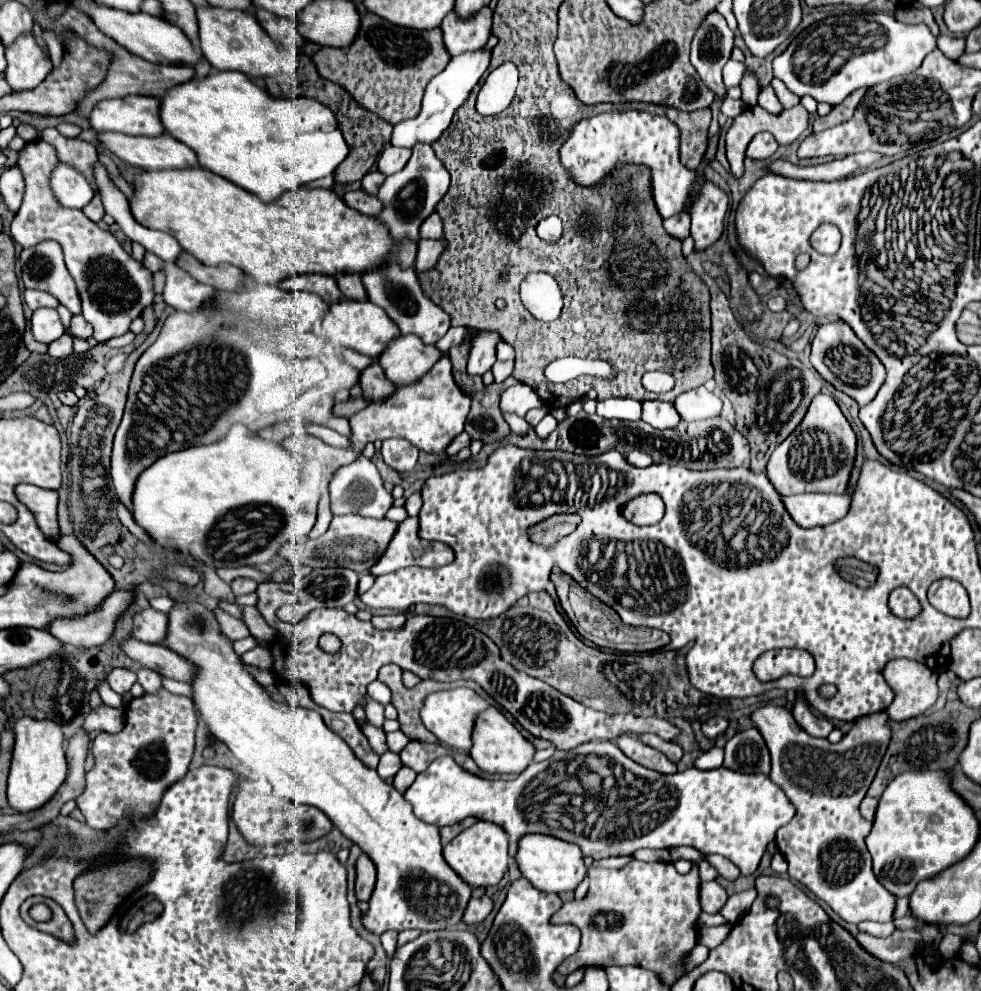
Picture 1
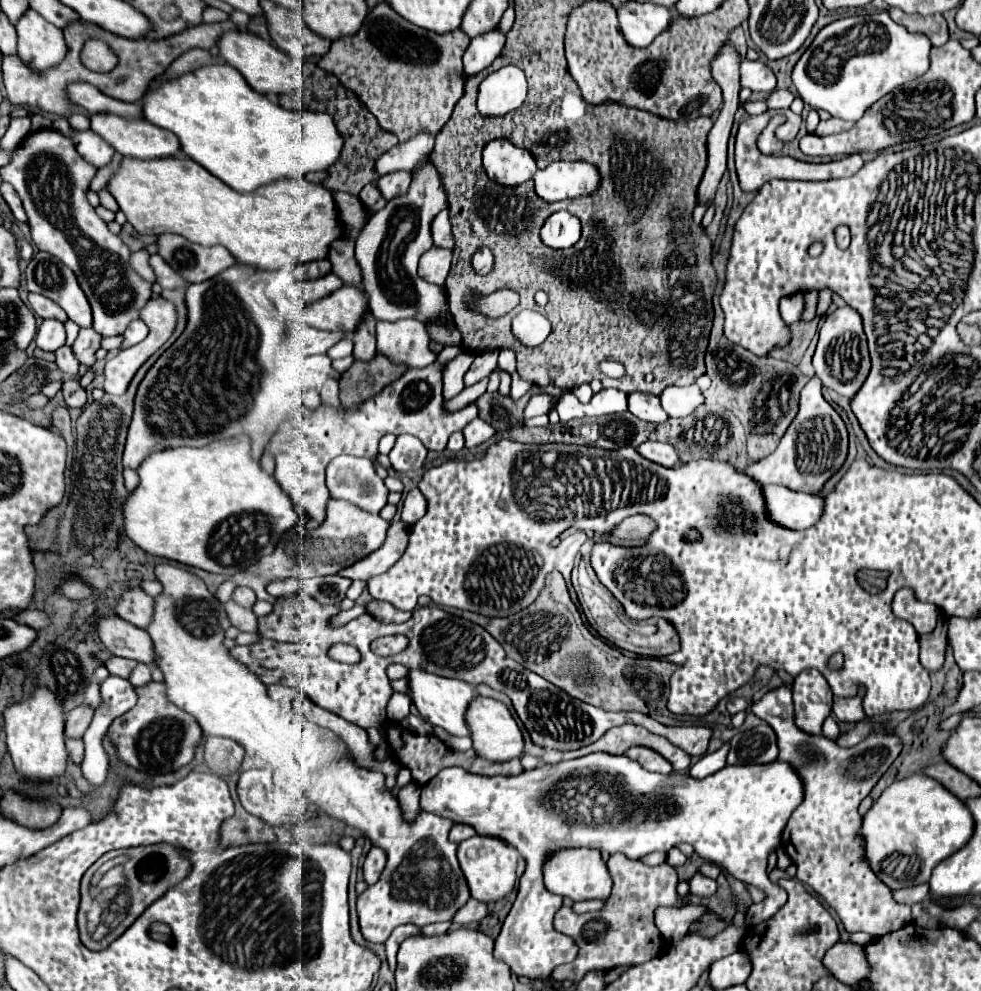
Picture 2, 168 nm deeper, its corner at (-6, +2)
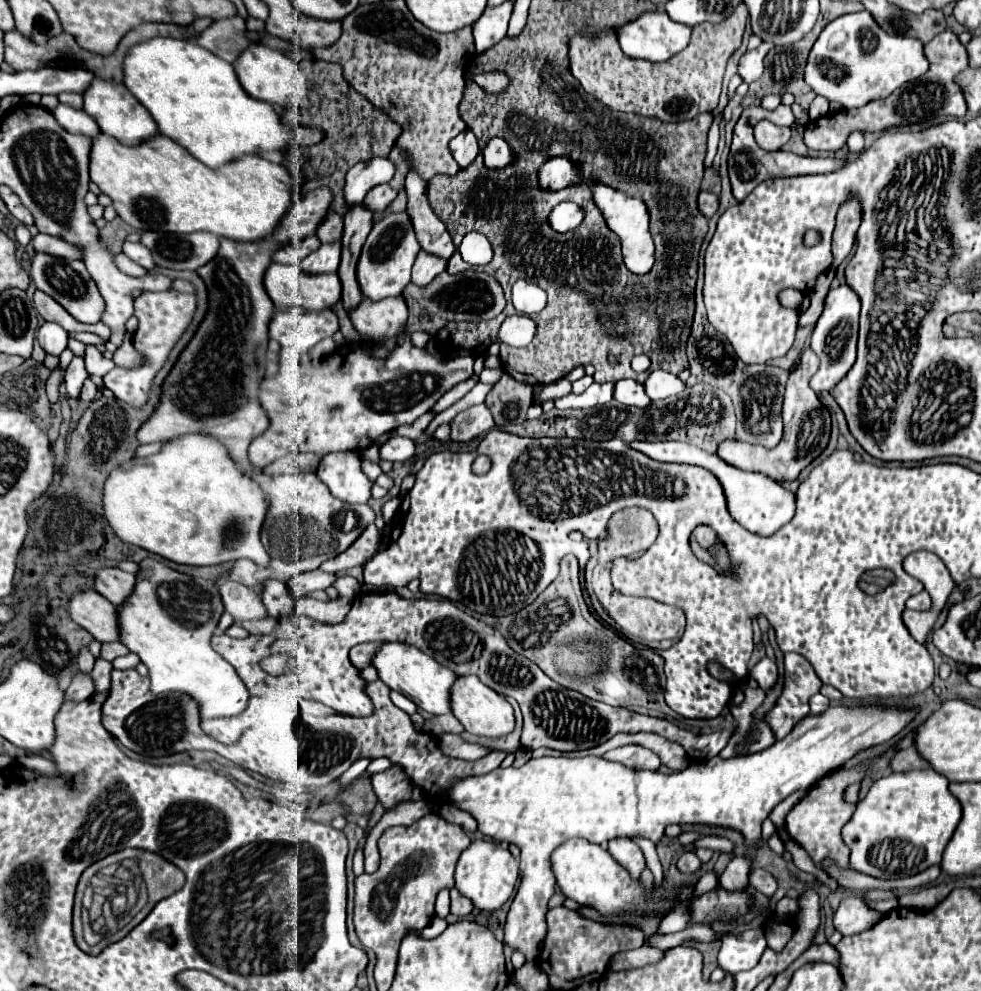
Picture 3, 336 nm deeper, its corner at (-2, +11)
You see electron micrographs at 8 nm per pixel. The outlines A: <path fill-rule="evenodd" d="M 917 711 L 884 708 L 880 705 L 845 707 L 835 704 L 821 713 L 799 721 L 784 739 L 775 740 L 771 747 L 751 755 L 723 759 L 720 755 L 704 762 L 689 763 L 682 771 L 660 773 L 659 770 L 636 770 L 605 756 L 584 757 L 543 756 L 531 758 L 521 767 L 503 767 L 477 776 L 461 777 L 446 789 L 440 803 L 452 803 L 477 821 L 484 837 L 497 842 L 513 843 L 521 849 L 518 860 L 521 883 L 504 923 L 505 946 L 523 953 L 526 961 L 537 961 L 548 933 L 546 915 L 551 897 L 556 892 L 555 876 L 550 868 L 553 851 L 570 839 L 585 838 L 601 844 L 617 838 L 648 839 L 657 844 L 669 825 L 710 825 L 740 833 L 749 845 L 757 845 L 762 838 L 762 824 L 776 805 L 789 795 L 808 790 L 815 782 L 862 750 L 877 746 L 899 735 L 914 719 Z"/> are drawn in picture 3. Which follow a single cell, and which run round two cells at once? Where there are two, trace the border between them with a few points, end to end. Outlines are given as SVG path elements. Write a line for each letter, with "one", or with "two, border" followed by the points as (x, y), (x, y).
A: one

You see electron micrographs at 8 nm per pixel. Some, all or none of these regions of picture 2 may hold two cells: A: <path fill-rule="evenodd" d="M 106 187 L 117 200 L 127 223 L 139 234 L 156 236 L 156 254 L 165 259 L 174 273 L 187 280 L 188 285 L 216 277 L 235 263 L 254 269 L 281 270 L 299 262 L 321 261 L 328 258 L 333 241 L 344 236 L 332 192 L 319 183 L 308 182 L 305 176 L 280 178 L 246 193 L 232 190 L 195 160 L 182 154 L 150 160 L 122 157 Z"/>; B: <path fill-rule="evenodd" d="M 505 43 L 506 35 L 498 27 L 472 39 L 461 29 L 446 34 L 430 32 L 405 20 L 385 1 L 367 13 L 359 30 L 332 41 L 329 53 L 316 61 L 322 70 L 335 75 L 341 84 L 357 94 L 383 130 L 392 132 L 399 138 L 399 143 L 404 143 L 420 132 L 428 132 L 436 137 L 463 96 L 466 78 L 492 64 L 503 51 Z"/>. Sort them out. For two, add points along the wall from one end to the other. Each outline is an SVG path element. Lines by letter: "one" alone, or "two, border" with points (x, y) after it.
A: two, border (156, 237), (160, 233), (171, 232), (200, 245), (219, 244), (232, 255), (236, 262)
B: two, border (471, 39), (461, 59), (461, 73), (465, 78)

